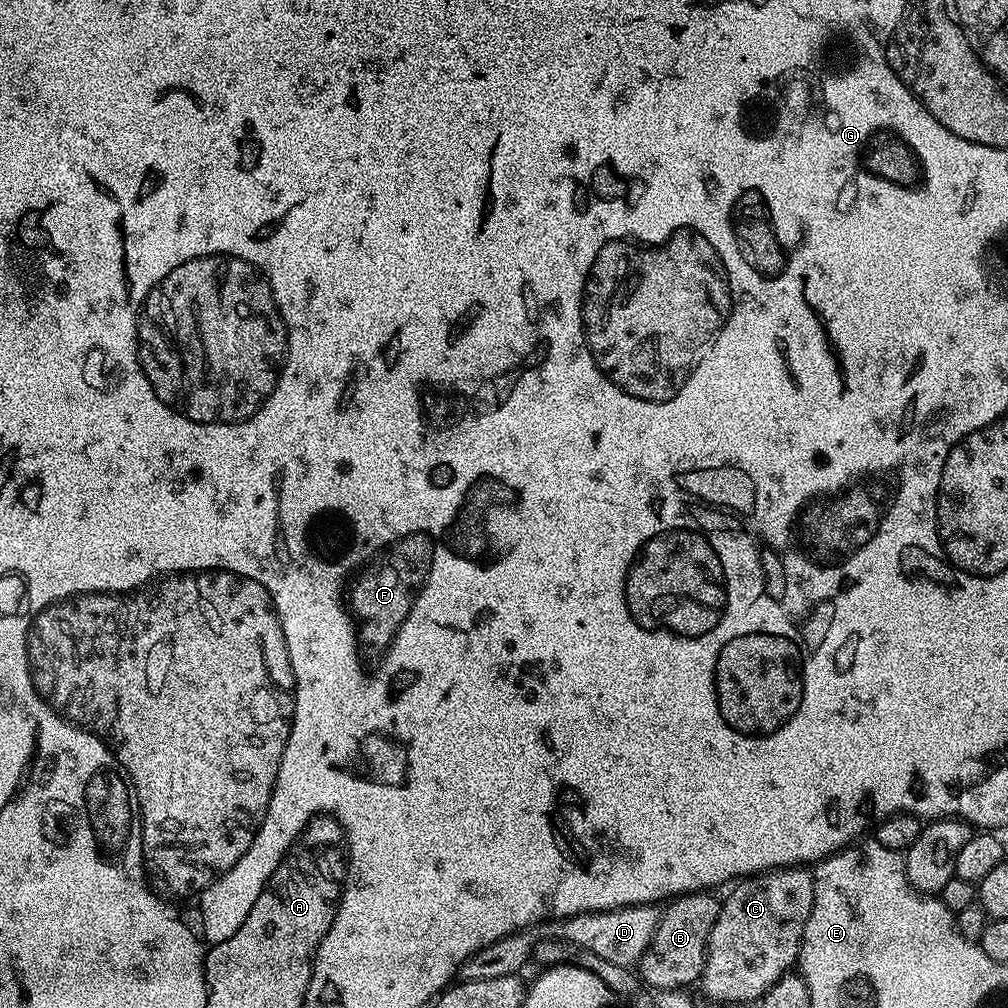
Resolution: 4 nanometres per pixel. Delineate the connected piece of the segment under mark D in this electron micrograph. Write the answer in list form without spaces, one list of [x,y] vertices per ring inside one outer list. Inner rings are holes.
[[[635,904],[625,908],[611,908],[605,912],[583,912],[577,916],[567,916],[564,920],[544,920],[540,924],[528,924],[514,934],[506,934],[506,938],[498,938],[490,942],[490,946],[478,950],[478,954],[474,954],[463,964],[458,976],[460,980],[515,976],[524,963],[529,963],[532,947],[546,938],[578,942],[578,946],[586,946],[586,950],[599,954],[618,966],[632,966],[652,947],[660,913],[661,909],[655,904]]]

